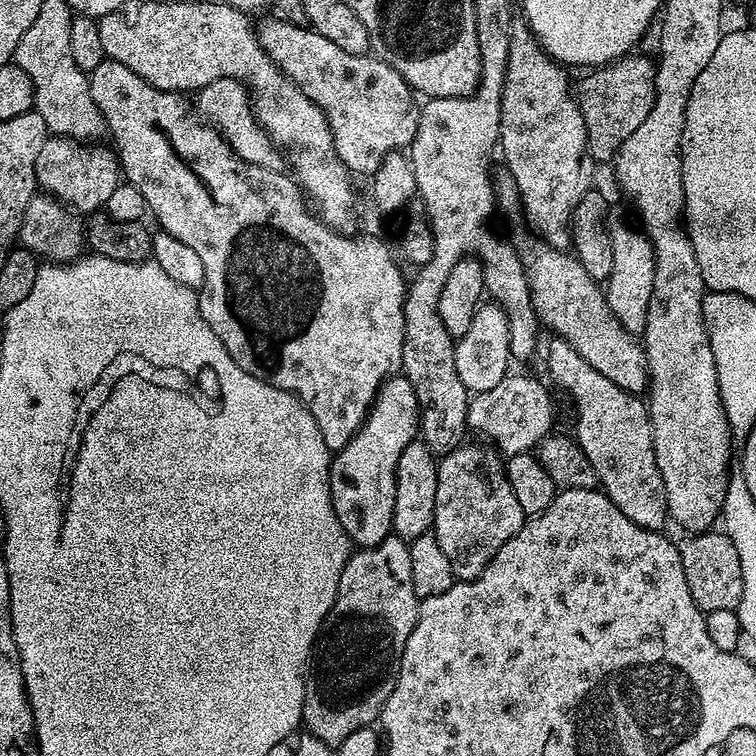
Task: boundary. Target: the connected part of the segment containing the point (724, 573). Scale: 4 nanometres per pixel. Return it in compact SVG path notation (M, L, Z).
M720 530L697 532L683 538L685 540L679 541L678 547L686 586L690 586L694 603L705 614L714 610L734 610L738 602L742 602L742 566L734 542Z

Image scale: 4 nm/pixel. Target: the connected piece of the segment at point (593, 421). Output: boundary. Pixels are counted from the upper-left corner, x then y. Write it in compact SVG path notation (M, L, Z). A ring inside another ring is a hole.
M552 338L548 344L548 372L552 375L551 383L556 383L562 391L568 392L569 398L576 403L574 439L586 454L586 458L590 458L590 466L594 466L598 474L599 487L604 495L612 499L614 506L618 506L618 510L622 510L622 514L626 514L630 522L643 528L663 529L663 524L667 525L670 517L662 486L662 474L658 470L654 454L652 423L648 417L647 403L639 395L622 390L622 386L610 382L610 378L598 374L598 370L594 370L594 366L590 366L590 362L586 362L586 358L582 358L582 354L578 354L578 350L570 346L570 342L559 338Z

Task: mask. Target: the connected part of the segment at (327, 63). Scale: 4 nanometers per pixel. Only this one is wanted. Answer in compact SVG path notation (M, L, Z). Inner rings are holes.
M283 18L268 19L259 21L256 37L260 39L260 45L264 47L269 58L279 66L280 71L290 77L302 90L302 94L306 94L306 98L310 98L310 102L317 104L326 114L332 131L332 151L335 156L346 165L349 173L357 177L375 177L378 166L382 166L384 159L394 151L407 149L418 130L418 100L402 78L402 74L398 74L398 70L391 68L385 60L381 60L375 54L359 56L334 46L330 38L322 38L322 34L318 34L311 26L291 24Z

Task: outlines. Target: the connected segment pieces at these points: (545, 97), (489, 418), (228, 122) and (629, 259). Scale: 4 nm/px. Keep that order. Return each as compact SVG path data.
M524 26L513 27L512 41L510 42L510 62L506 64L506 82L502 88L502 106L500 107L500 139L498 141L498 152L504 155L503 167L514 178L514 182L518 186L518 194L520 195L520 206L522 209L523 219L528 220L527 227L531 229L535 235L539 236L546 244L551 244L553 248L561 250L567 249L570 244L570 225L572 223L572 215L574 214L574 206L578 206L578 202L582 202L582 198L587 192L593 191L592 184L592 167L594 161L592 155L588 152L588 135L586 134L586 122L580 113L580 105L577 97L574 95L574 88L568 85L568 76L565 65L560 64L552 59L547 52L544 51L542 45L536 43L535 36Z
M504 376L494 390L477 392L469 399L468 428L485 436L480 438L491 442L496 451L505 457L532 452L540 439L553 431L552 400L548 397L549 385L545 384L532 376Z
M220 78L218 82L210 82L210 86L199 89L195 93L194 108L205 121L215 125L220 135L232 147L232 151L237 156L254 166L275 169L281 167L281 149L277 147L272 137L256 123L253 97L241 81L232 78Z
M616 218L609 219L608 233L610 247L614 253L614 263L610 270L610 278L603 285L604 297L614 310L614 318L622 322L622 326L630 335L643 337L646 330L646 314L650 310L650 294L654 294L654 274L656 273L656 255L650 238L639 227L631 228Z

